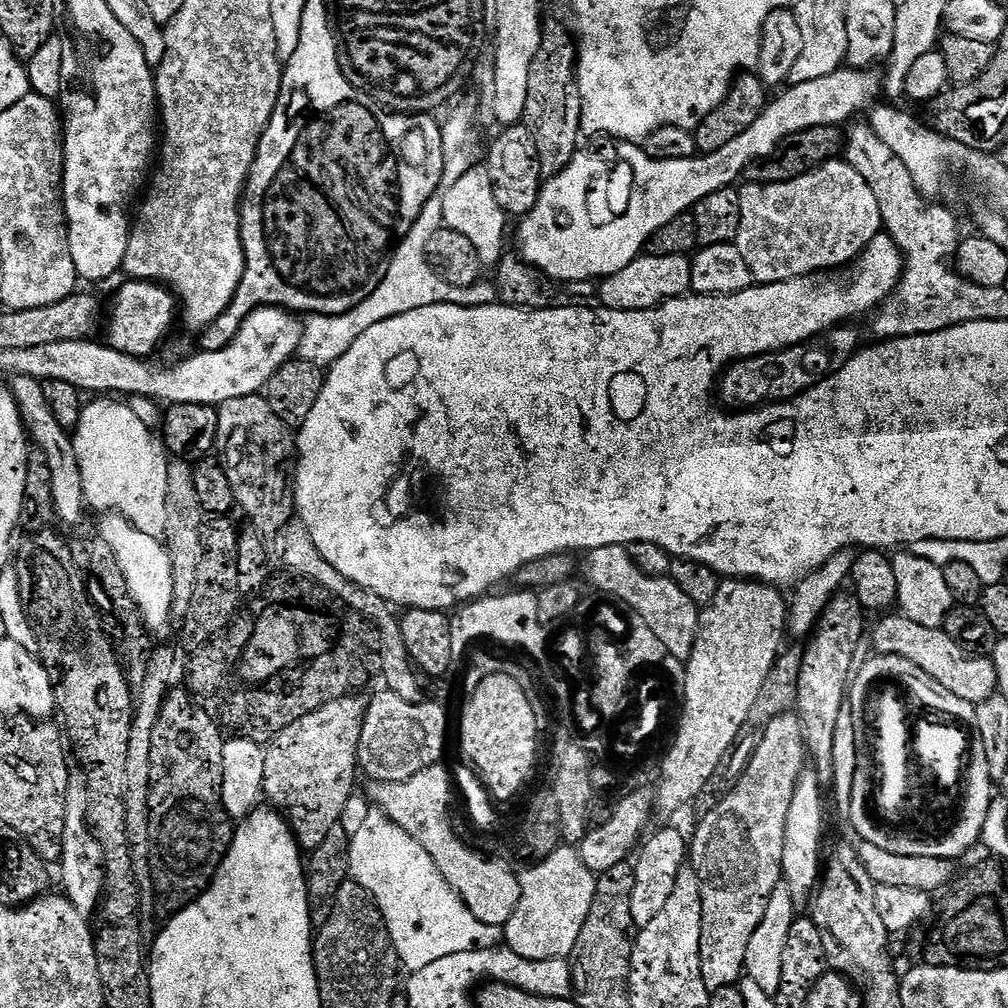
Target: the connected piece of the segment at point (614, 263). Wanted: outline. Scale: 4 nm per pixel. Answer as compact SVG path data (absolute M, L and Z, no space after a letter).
M844 66L838 72L826 74L826 78L814 78L814 82L792 84L784 91L779 93L781 96L777 100L772 98L767 101L757 121L744 133L714 153L666 160L648 155L643 147L632 152L632 143L628 143L628 152L624 152L624 160L632 164L632 172L628 172L632 180L628 180L628 192L624 192L624 200L620 200L620 188L624 188L624 184L616 184L616 176L608 176L608 180L604 180L604 176L596 176L596 180L588 184L588 160L584 160L584 150L577 151L568 165L543 181L539 202L534 206L534 210L530 210L528 215L519 221L520 229L516 232L516 244L520 247L519 255L529 264L535 264L553 282L596 282L596 279L599 281L601 278L618 274L618 270L630 266L637 253L647 245L648 240L659 228L666 226L666 222L695 209L696 203L702 198L723 188L732 188L735 180L739 176L743 177L755 160L764 160L771 156L772 151L790 134L798 134L811 128L828 130L831 124L847 125L856 118L851 116L858 115L863 108L871 109L879 101L876 99L881 99L882 76L876 70L857 70Z

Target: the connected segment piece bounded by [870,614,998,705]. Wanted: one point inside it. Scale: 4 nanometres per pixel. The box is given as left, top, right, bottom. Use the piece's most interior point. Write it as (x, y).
(974, 678)

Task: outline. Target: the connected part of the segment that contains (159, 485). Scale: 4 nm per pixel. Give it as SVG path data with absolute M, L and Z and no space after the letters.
M100 396L91 400L85 405L72 434L79 470L82 472L85 503L91 509L94 507L102 510L101 512L112 511L119 516L126 517L142 533L150 536L165 535L169 518L168 462L170 454L163 439L134 414L129 403L108 396Z

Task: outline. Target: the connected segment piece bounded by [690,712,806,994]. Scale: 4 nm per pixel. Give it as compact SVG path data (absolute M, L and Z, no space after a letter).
M783 712L778 718L774 718L764 728L760 736L758 746L746 766L746 770L740 776L740 780L734 786L734 790L727 796L720 805L710 814L706 814L696 828L696 837L690 840L690 866L698 874L702 886L702 938L700 939L700 969L702 970L702 982L706 982L709 993L714 994L719 988L731 988L745 975L744 959L746 958L746 946L750 946L750 934L758 928L758 922L762 922L762 914L766 914L766 906L770 902L770 894L782 882L782 854L783 843L786 833L786 816L789 813L790 802L794 796L795 786L799 776L806 768L806 749L804 746L804 725L799 715L792 712Z

